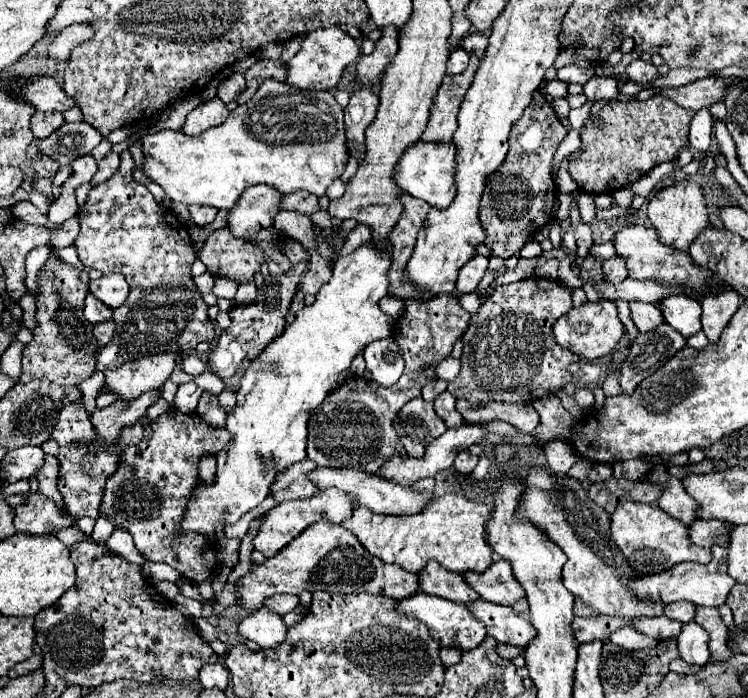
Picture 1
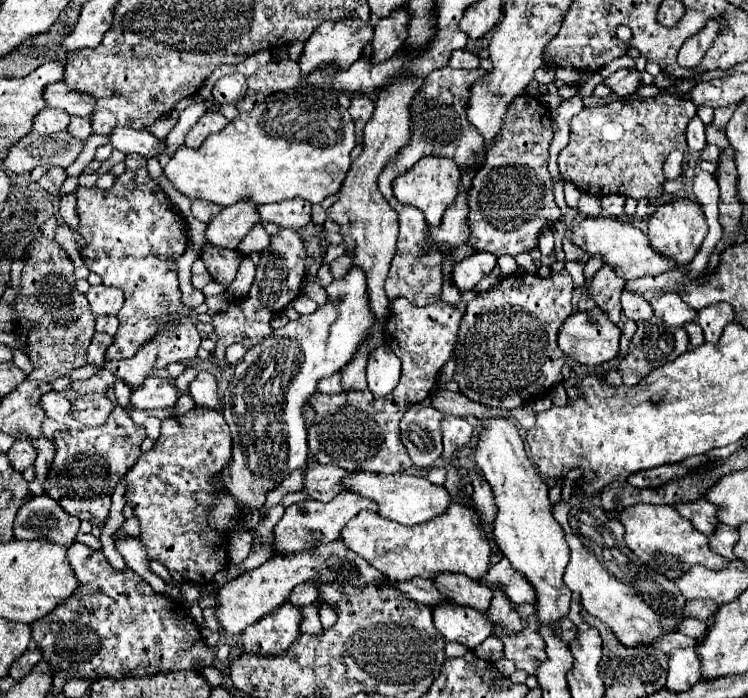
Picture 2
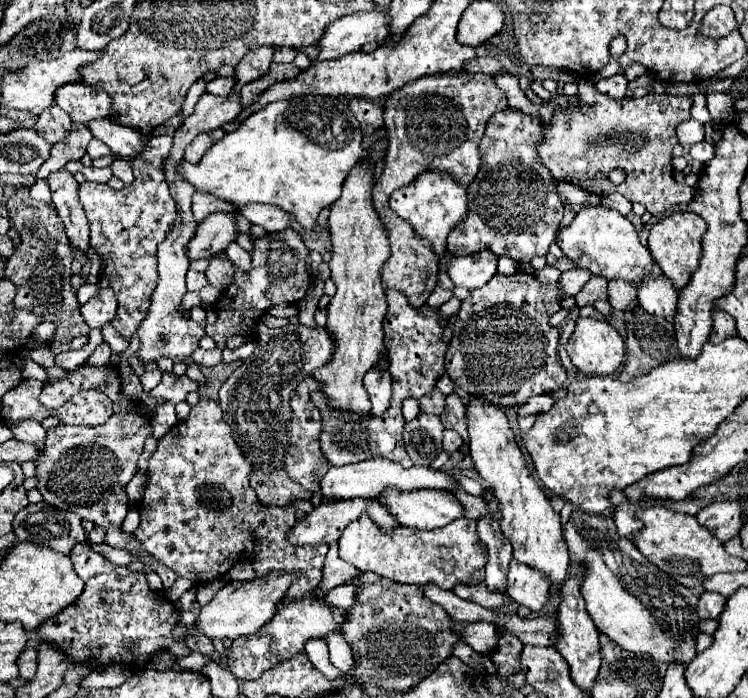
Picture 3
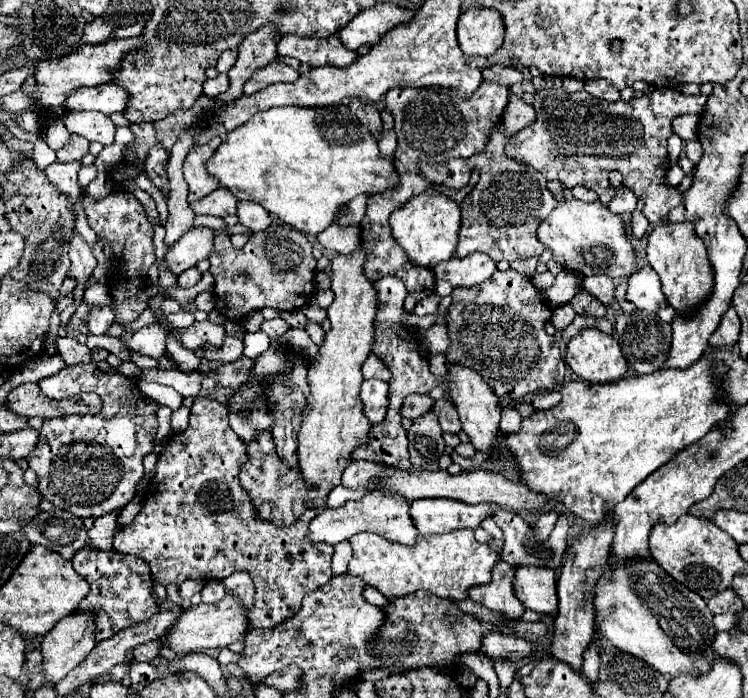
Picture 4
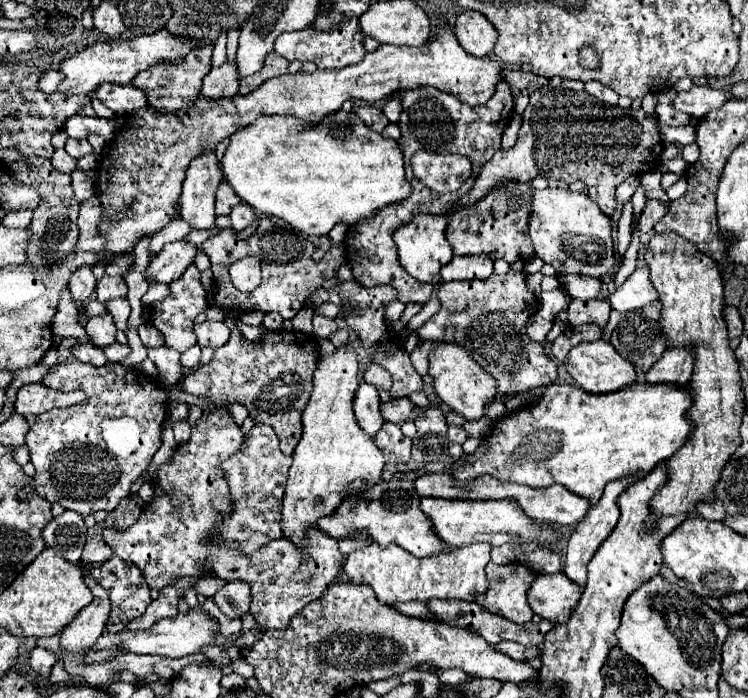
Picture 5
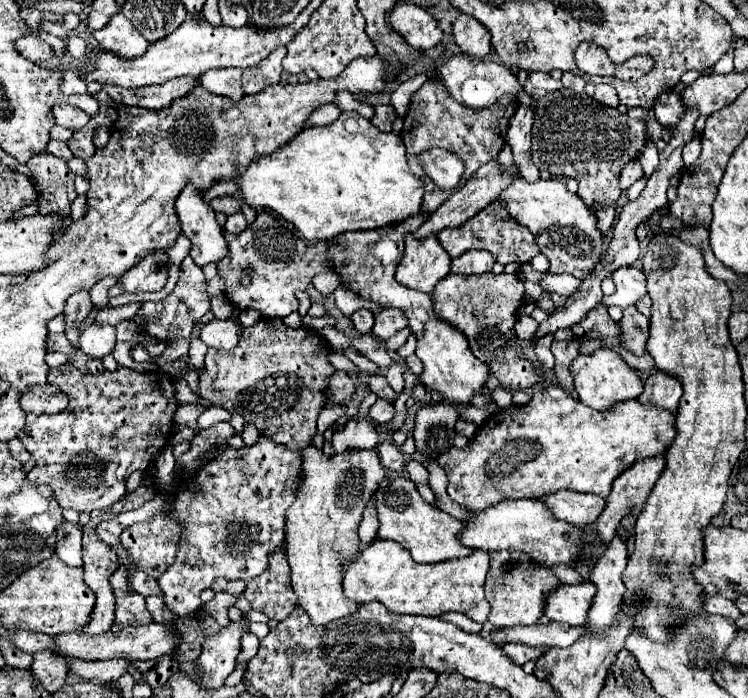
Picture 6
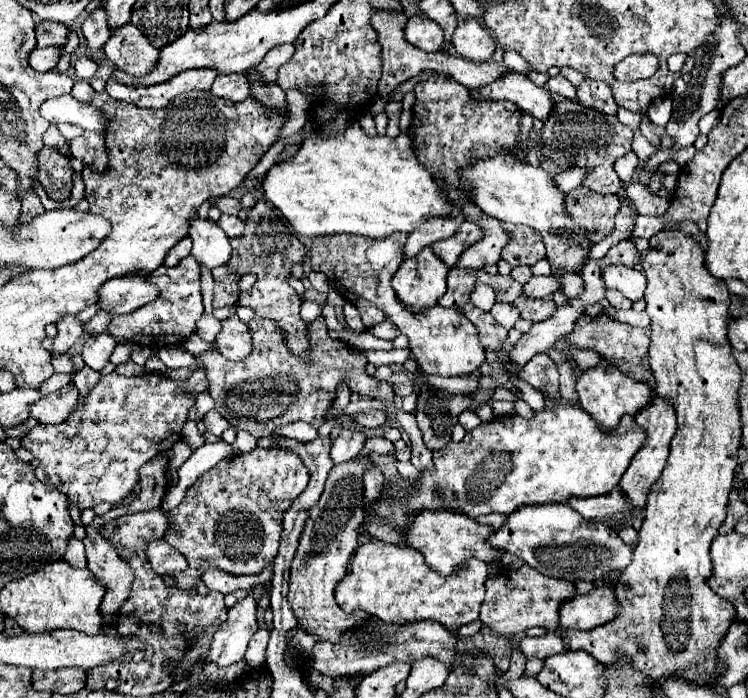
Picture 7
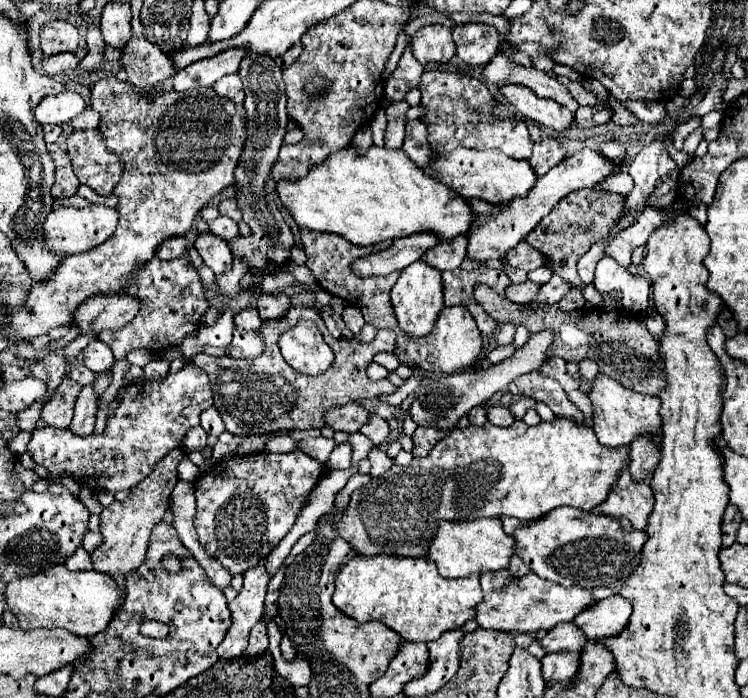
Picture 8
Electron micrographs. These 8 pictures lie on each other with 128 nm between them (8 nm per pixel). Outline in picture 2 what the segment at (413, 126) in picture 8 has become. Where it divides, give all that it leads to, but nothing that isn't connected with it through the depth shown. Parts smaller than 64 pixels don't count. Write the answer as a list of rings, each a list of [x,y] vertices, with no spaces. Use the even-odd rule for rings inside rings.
[[[474,252],[472,256],[454,264],[452,280],[460,292],[472,290],[496,266],[496,256],[488,252]]]

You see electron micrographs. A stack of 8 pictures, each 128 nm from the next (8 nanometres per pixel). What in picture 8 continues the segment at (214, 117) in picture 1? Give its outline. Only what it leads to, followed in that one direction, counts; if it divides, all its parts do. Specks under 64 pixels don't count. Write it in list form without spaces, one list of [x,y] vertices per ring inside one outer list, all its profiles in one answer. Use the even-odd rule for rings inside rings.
[[[200,234],[194,242],[198,254],[202,256],[204,264],[214,272],[214,274],[224,274],[232,268],[232,252],[226,240],[220,240],[216,236]]]

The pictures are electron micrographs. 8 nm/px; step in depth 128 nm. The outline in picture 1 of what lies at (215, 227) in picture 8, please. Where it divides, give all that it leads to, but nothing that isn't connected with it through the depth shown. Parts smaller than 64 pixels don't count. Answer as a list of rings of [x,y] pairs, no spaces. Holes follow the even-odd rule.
[[[296,190],[296,192],[292,192],[292,194],[282,198],[280,210],[296,210],[300,214],[312,216],[314,212],[320,210],[320,206],[318,206],[318,198],[316,196],[312,196],[308,192],[302,192],[302,190]]]

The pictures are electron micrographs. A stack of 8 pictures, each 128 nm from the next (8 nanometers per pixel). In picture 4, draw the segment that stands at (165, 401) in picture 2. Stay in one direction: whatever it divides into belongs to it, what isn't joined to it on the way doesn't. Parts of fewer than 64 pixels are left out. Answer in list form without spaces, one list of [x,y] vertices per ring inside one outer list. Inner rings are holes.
[[[152,368],[152,370],[144,372],[144,374],[150,374],[152,382],[172,386],[184,398],[186,396],[198,396],[198,392],[202,388],[202,374],[198,370],[182,372],[182,370],[156,370],[156,368]]]

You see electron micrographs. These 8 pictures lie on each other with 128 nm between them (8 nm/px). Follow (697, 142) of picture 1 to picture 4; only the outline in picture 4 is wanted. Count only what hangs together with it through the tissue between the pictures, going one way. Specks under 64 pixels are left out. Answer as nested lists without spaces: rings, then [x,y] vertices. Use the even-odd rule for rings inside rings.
[[[676,116],[672,120],[672,130],[678,134],[682,140],[696,140],[698,134],[698,116]]]

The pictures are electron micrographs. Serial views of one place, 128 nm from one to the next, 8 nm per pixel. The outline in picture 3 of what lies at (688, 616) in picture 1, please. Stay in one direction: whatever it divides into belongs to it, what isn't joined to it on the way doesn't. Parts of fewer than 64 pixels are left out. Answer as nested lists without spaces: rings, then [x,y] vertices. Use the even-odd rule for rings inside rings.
[[[706,592],[698,600],[698,616],[702,620],[706,620],[706,618],[718,618],[720,612],[724,610],[724,604],[726,604],[724,596],[720,596],[716,592]]]

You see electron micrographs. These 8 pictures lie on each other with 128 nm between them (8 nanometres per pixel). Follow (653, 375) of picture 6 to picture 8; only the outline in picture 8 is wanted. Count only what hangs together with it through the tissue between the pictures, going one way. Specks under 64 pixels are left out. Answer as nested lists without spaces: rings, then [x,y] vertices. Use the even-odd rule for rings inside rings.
[[[648,436],[636,438],[630,444],[630,474],[638,482],[648,482],[660,462],[660,448]]]

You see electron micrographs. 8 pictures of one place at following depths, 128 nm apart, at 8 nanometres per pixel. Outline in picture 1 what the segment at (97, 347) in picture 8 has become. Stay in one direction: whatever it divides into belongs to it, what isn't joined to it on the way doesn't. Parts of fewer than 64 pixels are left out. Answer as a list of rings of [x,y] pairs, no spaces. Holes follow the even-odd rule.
[[[104,274],[102,278],[90,282],[90,292],[112,310],[124,304],[128,290],[128,282],[120,274]]]

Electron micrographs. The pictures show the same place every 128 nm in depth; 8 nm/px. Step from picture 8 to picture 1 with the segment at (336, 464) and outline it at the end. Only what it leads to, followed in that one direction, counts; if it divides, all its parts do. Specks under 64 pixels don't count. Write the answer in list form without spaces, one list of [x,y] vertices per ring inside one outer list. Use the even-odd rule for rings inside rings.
[[[392,338],[376,340],[368,344],[362,356],[366,360],[366,370],[372,374],[372,380],[384,388],[396,384],[404,372],[400,346]]]

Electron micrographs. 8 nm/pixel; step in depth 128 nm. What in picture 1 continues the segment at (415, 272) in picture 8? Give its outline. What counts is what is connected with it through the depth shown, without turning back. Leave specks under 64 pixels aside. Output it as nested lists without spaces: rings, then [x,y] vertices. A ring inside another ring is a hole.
[[[418,142],[404,156],[400,158],[400,164],[394,168],[394,182],[410,196],[420,198],[428,202],[434,208],[448,208],[450,202],[456,196],[456,184],[454,184],[454,168],[456,168],[456,148],[452,142],[448,144],[426,144]]]

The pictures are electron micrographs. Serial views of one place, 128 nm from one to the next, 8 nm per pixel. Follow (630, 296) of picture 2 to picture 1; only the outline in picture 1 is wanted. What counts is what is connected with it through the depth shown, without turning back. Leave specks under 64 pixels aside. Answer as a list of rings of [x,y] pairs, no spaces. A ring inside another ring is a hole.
[[[634,300],[634,302],[630,302],[630,312],[632,312],[632,322],[640,332],[650,332],[652,328],[656,328],[658,324],[664,322],[660,308],[654,304]]]

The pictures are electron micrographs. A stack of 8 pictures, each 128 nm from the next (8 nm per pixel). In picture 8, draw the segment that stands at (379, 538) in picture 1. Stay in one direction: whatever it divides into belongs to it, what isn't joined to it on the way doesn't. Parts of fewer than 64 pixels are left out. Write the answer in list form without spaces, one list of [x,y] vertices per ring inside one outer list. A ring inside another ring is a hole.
[[[352,556],[338,572],[334,584],[334,604],[342,614],[356,622],[378,620],[408,642],[432,642],[448,630],[462,628],[466,620],[476,616],[476,606],[484,598],[480,574],[468,578],[442,578],[428,556]]]

